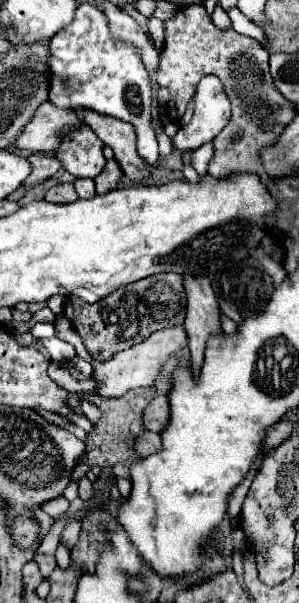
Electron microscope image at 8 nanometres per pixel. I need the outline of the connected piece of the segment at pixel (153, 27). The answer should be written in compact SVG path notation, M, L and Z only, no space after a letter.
M150 17L148 19L148 33L150 33L152 41L164 41L164 21Z

